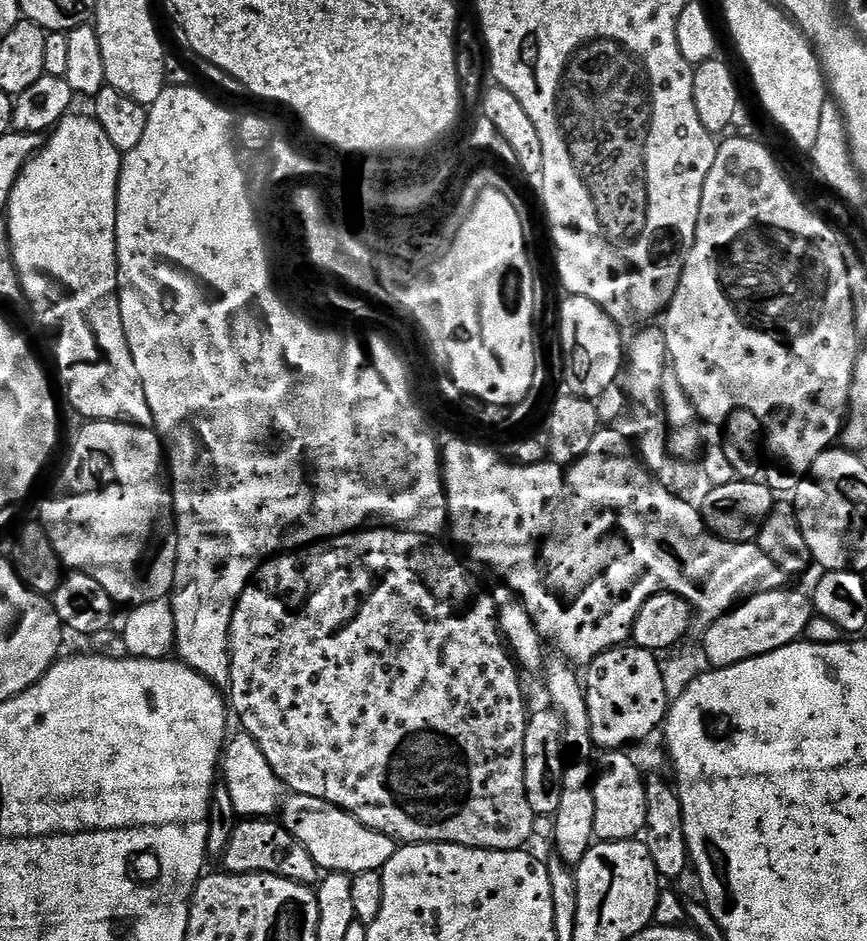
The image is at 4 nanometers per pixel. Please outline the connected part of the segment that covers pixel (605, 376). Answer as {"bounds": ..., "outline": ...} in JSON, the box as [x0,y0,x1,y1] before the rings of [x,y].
{"bounds":[560,295,626,401],"outline":[[[565,295],[563,299],[560,304],[560,348],[564,351],[564,380],[568,383],[566,388],[576,396],[597,401],[606,386],[621,379],[622,369],[626,364],[626,340],[620,337],[620,325],[608,317],[602,306],[594,306],[590,298]]]}

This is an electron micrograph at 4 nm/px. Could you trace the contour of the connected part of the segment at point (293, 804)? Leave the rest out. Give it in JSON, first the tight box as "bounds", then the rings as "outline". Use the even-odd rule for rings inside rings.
{"bounds":[282,794,398,876],"outline":[[[288,794],[282,800],[282,823],[306,850],[310,850],[310,858],[318,862],[325,873],[347,872],[349,876],[357,876],[363,872],[380,872],[394,858],[398,847],[397,841],[391,840],[378,830],[370,830],[358,818],[354,818],[346,810],[326,802],[322,798],[310,798],[306,794]]]}

